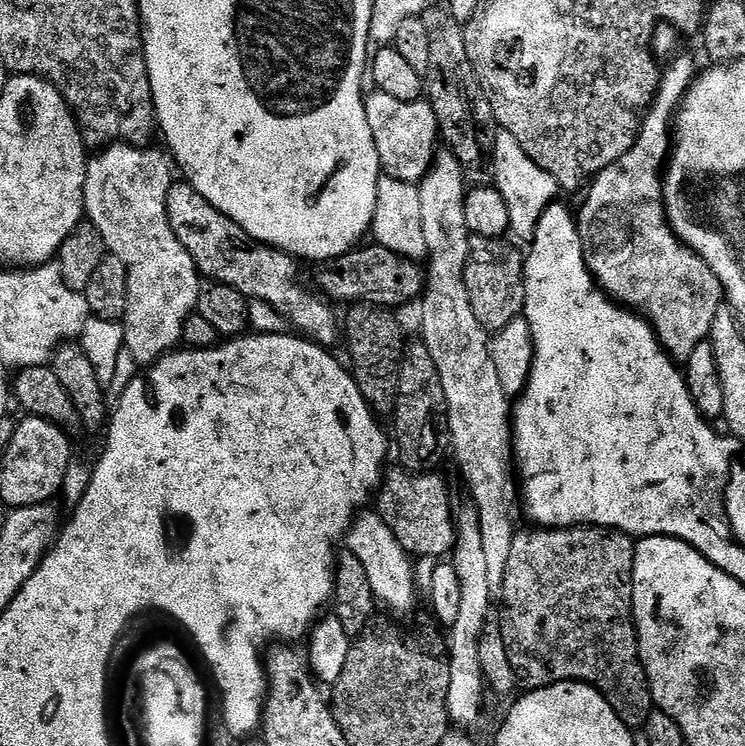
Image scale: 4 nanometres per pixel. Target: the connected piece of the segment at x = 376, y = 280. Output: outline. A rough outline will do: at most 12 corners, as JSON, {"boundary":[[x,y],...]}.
{"boundary":[[358,246],[317,265],[313,287],[336,304],[394,310],[419,299],[423,267]]}

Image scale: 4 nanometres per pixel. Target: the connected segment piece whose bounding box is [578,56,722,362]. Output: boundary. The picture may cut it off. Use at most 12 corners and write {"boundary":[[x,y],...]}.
{"boundary":[[688,56],[636,144],[587,189],[588,273],[677,362],[709,339],[720,280],[664,213]]}

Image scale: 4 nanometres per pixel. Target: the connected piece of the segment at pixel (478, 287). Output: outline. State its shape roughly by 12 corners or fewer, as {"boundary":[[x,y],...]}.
{"boundary":[[471,245],[464,268],[474,318],[489,333],[524,310],[525,253]]}

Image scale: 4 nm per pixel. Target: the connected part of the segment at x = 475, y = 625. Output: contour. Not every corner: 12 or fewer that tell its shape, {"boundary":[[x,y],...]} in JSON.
{"boundary":[[476,509],[455,513],[450,562],[462,590],[448,635],[448,718],[480,720],[479,638],[489,623]]}

